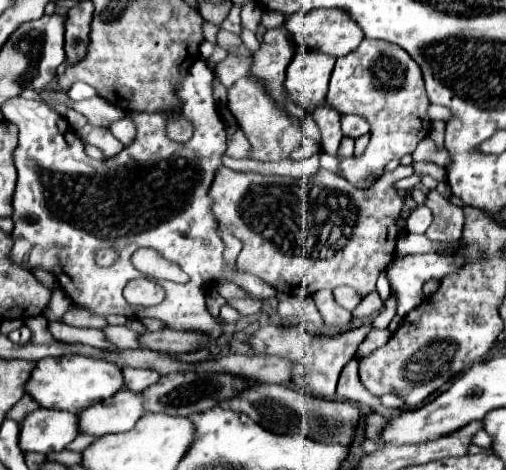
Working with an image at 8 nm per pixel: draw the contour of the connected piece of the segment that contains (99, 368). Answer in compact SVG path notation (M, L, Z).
M65 355L65 357L47 357L37 363L31 377L25 383L25 393L33 397L45 409L61 409L69 413L79 413L97 401L109 399L123 385L121 369L109 361L83 357L83 355Z

